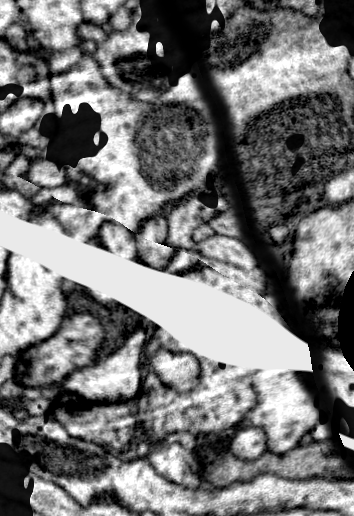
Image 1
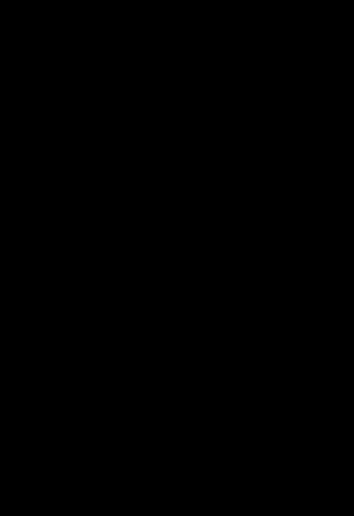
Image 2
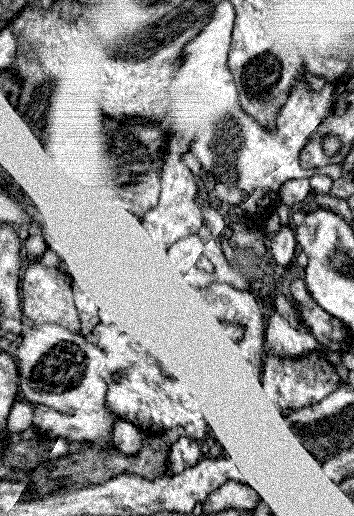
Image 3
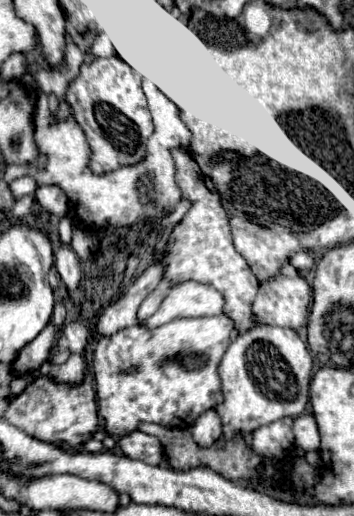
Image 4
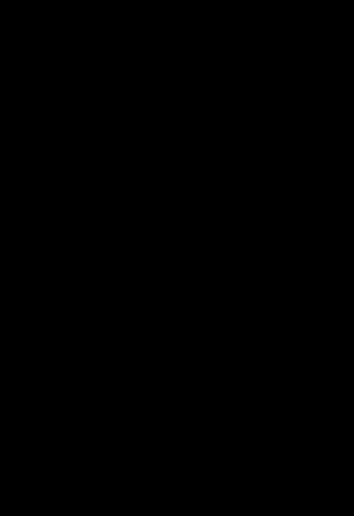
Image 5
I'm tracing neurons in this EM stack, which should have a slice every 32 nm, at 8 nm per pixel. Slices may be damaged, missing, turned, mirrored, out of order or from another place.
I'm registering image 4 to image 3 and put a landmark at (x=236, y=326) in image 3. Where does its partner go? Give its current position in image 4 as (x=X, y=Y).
(x=121, y=365)

